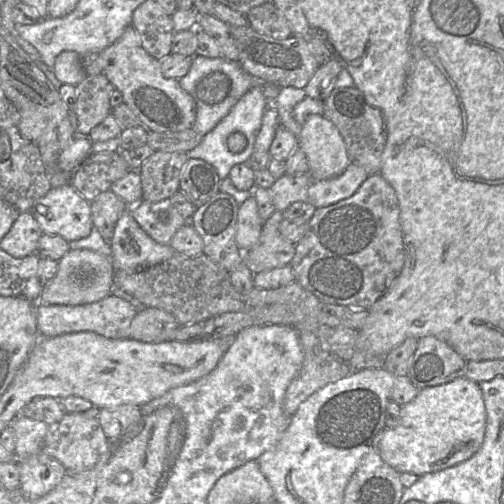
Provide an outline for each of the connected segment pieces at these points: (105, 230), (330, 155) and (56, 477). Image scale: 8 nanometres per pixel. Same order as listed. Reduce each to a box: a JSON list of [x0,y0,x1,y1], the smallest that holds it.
[[91,191,129,243],[299,114,350,180],[18,452,66,499]]

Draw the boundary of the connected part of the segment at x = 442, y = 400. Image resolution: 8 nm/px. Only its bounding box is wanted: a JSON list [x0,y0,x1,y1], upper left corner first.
[376,377,486,477]

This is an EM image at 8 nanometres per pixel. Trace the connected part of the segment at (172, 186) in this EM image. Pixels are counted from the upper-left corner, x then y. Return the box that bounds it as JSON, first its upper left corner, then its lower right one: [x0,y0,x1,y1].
[137,151,187,202]

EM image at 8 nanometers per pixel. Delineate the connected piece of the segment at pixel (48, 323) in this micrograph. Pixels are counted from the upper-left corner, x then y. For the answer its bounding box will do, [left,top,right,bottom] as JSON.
[36,295,138,339]

